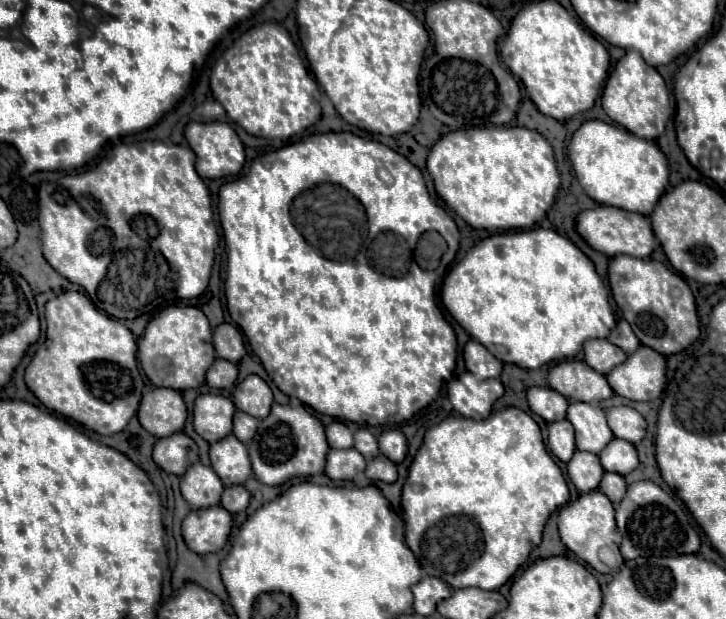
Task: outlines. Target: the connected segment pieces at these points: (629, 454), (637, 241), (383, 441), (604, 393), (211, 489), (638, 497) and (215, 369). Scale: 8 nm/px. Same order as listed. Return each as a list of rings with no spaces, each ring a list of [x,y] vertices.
[[[613,438],[599,454],[599,460],[607,472],[617,472],[621,476],[627,476],[639,466],[635,446],[621,438]]]
[[[597,206],[593,210],[583,210],[577,216],[577,232],[587,240],[587,244],[605,256],[629,254],[635,258],[647,258],[655,248],[655,234],[651,230],[651,220],[637,212],[627,212],[613,206]]]
[[[385,430],[379,436],[379,446],[381,446],[381,454],[385,454],[387,458],[393,458],[393,462],[401,462],[407,454],[407,438],[401,430]]]
[[[581,360],[557,362],[547,378],[553,390],[579,402],[601,402],[613,394],[607,378]]]
[[[197,462],[189,466],[189,470],[181,476],[181,494],[195,508],[197,506],[217,506],[221,500],[221,492],[223,492],[223,484],[211,466],[203,466],[201,462]]]
[[[643,480],[635,482],[627,488],[625,498],[615,504],[615,520],[617,528],[623,534],[621,554],[627,560],[645,554],[657,556],[681,556],[681,554],[697,554],[699,552],[699,534],[691,528],[691,522],[685,510],[655,482]]]
[[[217,358],[207,372],[207,384],[213,388],[231,388],[235,380],[237,380],[237,366],[223,358]]]

